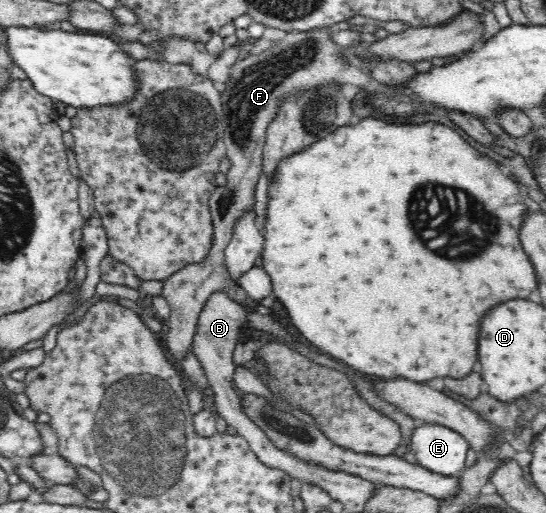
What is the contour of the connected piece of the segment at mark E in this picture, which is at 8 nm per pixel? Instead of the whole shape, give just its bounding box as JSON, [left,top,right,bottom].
[410,422,470,476]

